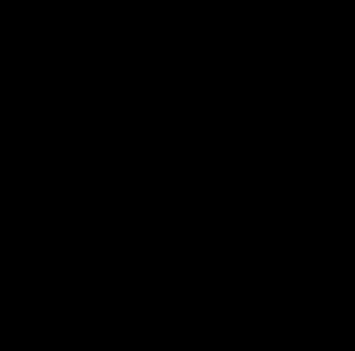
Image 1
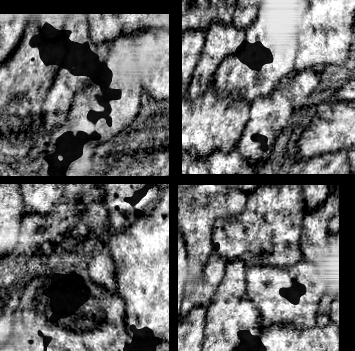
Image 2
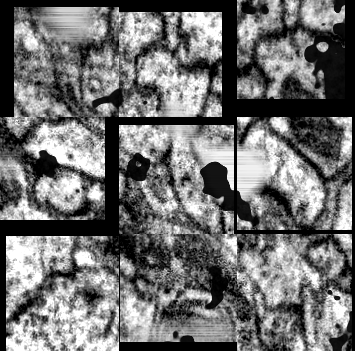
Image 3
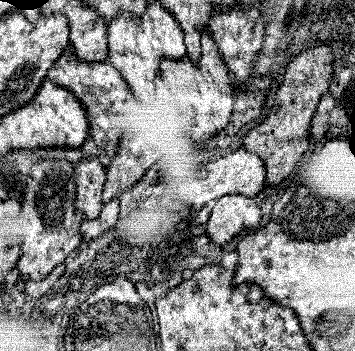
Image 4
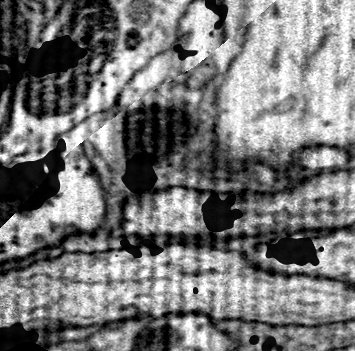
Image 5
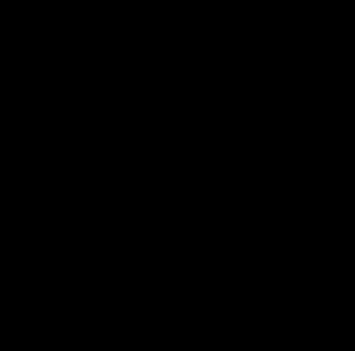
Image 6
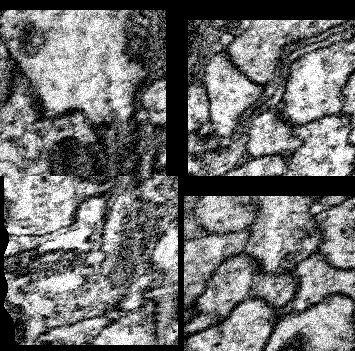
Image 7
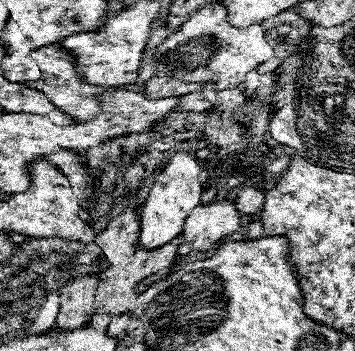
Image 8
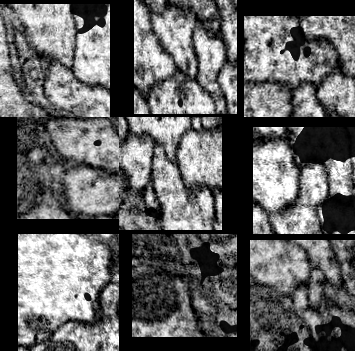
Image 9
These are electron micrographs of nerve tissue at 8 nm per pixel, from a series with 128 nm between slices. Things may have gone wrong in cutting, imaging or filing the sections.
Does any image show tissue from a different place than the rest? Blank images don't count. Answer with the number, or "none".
5

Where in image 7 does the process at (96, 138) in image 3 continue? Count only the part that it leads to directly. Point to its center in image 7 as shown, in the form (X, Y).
(228, 91)

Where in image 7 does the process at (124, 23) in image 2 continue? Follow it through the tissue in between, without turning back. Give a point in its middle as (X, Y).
(283, 233)

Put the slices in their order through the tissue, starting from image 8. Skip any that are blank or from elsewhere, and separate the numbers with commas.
8, 4, 3, 7, 9, 2

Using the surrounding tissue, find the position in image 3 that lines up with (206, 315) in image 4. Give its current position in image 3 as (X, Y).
(107, 318)

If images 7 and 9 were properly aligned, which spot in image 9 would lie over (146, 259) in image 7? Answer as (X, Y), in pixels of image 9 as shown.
(275, 278)

